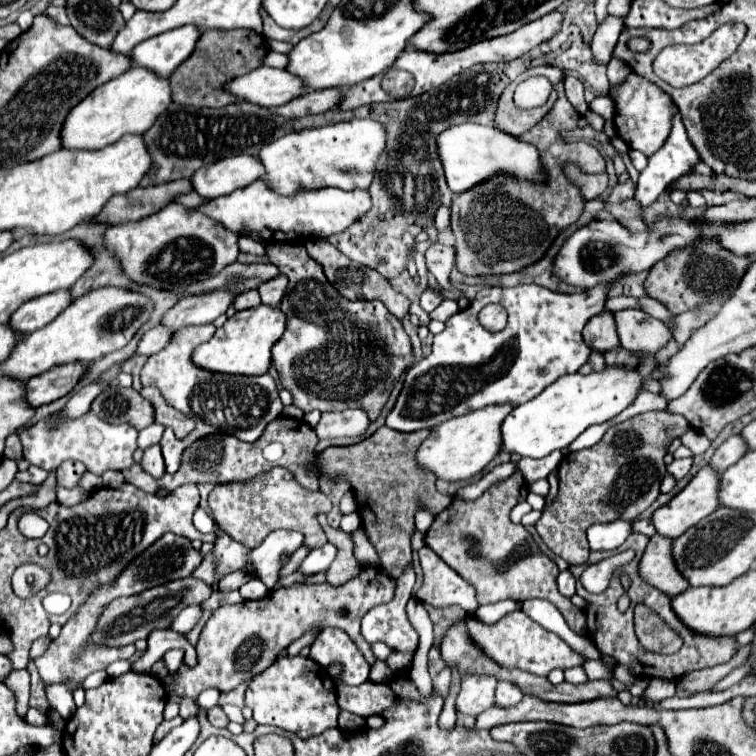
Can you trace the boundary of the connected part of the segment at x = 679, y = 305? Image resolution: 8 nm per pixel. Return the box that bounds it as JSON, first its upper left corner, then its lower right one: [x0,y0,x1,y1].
[644,243,750,313]

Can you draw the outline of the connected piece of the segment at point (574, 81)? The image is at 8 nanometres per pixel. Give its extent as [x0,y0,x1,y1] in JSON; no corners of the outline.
[564,76,589,115]

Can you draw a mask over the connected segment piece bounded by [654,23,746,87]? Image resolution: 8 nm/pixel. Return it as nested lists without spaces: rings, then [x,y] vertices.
[[[726,23],[722,27],[718,27],[710,37],[706,37],[702,43],[696,45],[676,45],[676,47],[666,47],[660,51],[660,55],[654,59],[654,73],[670,83],[672,87],[686,87],[692,85],[696,81],[700,81],[702,77],[706,77],[716,65],[720,65],[724,59],[728,59],[738,43],[744,39],[746,35],[746,25],[744,23]]]

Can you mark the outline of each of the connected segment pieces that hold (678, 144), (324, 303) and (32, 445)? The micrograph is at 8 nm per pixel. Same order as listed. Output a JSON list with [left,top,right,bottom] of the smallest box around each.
[[634,113,700,205],[266,243,412,421],[20,413,138,475]]

